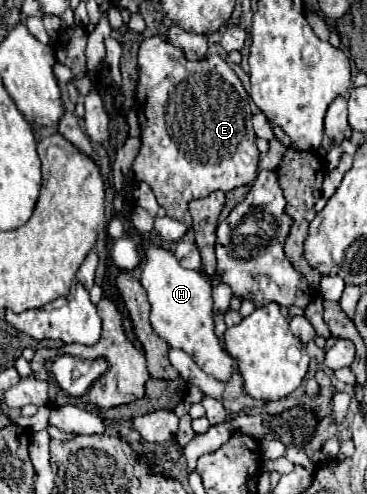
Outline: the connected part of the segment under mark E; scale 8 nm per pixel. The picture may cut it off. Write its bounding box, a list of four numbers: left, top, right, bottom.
[134,36,258,229]

